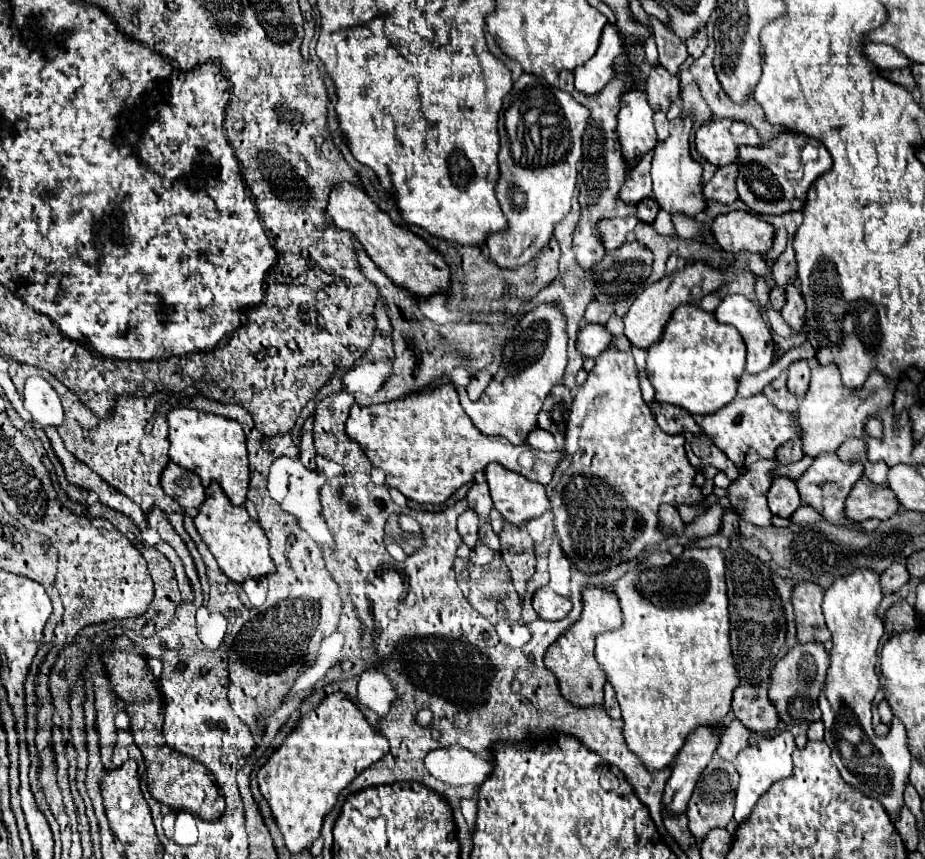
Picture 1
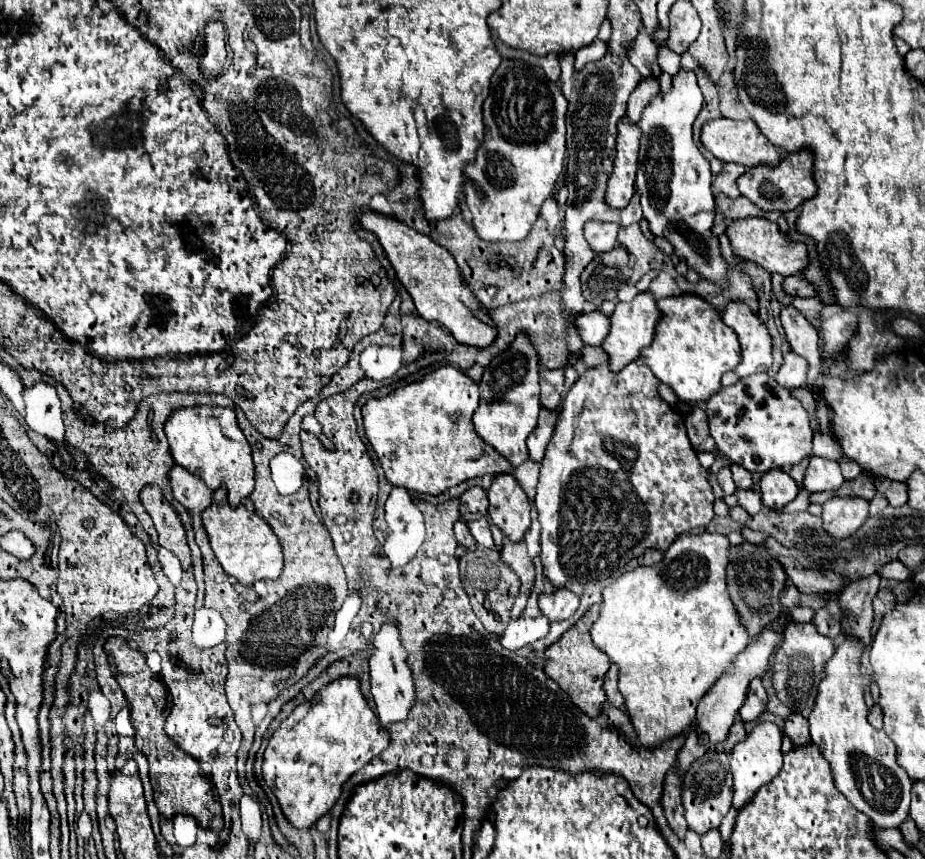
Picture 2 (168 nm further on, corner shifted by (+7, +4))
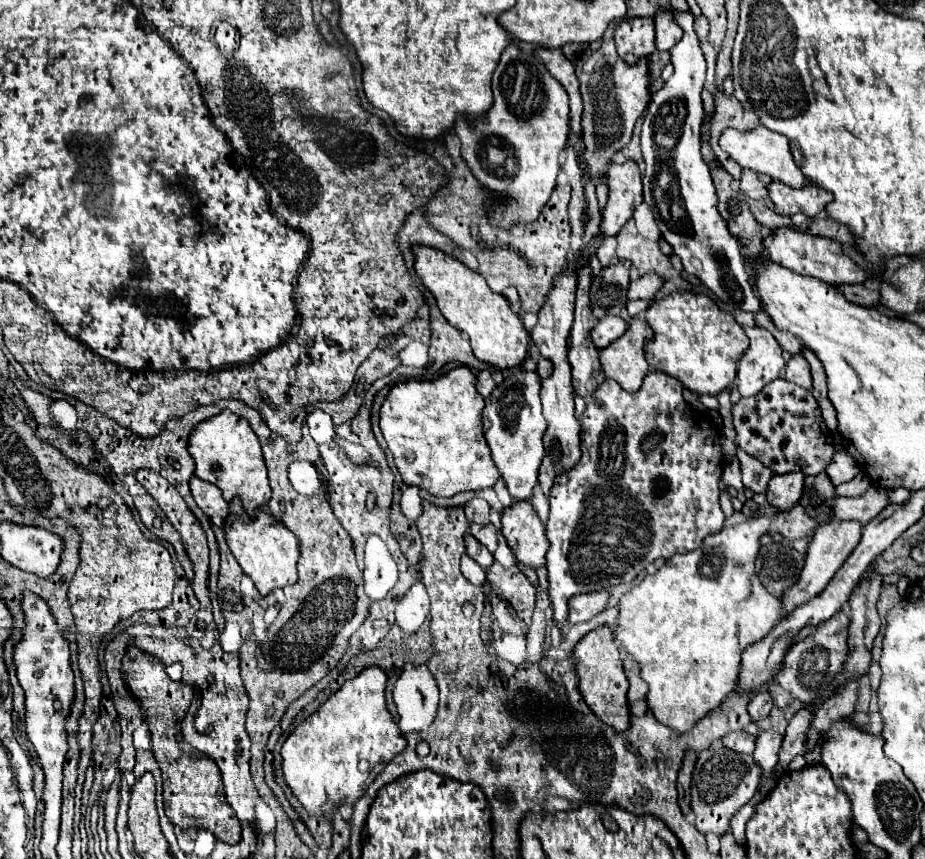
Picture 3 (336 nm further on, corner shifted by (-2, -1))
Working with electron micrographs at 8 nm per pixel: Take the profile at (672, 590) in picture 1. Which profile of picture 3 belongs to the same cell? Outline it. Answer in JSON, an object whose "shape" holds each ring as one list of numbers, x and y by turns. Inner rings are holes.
{"shape":[[758,516,706,536,700,548,668,558,656,574,646,576,640,584,622,594,618,602,620,616,618,632,612,632,614,640,640,664,640,676,648,684,648,710,660,724,676,732,688,732,698,720,726,700,736,686,742,652,764,638,782,616,782,602,764,590,754,572,758,540,768,532,768,526,768,518]]}

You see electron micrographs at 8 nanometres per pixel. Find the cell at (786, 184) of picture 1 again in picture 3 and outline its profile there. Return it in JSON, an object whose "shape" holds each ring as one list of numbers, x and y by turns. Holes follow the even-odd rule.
{"shape":[[772,182,768,184,768,198,774,202,774,210,784,216,792,214,806,214,806,216,816,216,818,212,824,210,824,206,832,200,830,192,818,190,816,186,804,186,800,190,794,190,782,182]]}

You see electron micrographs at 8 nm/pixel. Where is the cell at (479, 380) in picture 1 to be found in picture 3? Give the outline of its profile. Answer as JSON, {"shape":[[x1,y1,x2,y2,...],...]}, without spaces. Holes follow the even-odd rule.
{"shape":[[482,370,482,372,478,374,478,392,480,392,484,398,488,398,488,394,492,392,492,388,494,388,494,380,492,380,492,376,490,376,490,370]]}

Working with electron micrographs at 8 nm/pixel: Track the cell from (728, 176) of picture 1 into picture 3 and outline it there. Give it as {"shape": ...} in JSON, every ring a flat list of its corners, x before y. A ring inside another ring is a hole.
{"shape":[[742,170,742,178,740,178,740,192,748,198,766,198,766,186,772,182,770,176,766,174,758,174,752,170]]}

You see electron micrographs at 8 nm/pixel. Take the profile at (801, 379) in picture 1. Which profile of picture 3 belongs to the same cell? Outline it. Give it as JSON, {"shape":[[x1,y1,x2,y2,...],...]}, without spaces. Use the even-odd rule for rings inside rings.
{"shape":[[794,354,794,356,788,360,788,364,786,364,786,368,784,368,784,378,790,380,792,384,798,384,798,386,806,388,806,390,812,388,810,366,808,366,808,362,806,362,806,358,804,358,802,354]]}

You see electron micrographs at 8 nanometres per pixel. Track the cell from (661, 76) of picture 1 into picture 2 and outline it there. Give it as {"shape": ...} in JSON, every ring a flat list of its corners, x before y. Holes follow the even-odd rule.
{"shape":[[641,29,631,47,627,49,627,59,639,69,643,77,657,77,659,75,659,65,657,65,657,43,645,35]]}

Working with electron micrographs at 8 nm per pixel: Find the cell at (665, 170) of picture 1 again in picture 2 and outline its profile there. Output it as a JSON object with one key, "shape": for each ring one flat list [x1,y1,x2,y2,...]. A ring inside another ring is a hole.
{"shape":[[679,69,673,75,671,91,669,93,657,93,647,107,641,113,641,119,635,123,641,129,641,151,639,151,639,169,637,169,637,193,641,197,641,207,643,207,643,219,649,223,649,229,655,237,665,237,671,245,673,251,679,259,683,259,689,269,697,271,703,279,719,285,721,289,729,287,727,281,727,263,721,255,719,239,713,235,713,205,715,197,711,193,711,169,707,159,701,155,697,145,693,143,693,121,697,113,701,111,703,103,703,93,697,85,697,77,691,69]]}

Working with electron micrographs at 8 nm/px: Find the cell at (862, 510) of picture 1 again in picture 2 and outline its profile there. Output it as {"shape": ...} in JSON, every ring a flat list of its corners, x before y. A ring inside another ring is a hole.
{"shape":[[833,497,823,505,823,529,833,539,851,537,869,517,869,501,851,497]]}

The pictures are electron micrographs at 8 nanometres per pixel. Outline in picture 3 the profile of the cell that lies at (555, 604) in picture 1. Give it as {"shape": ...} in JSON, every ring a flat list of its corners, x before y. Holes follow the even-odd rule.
{"shape":[[598,590,598,592,574,596,574,600,570,600,568,624,572,626,572,624,586,622,586,620,594,618,596,614,600,614,604,610,606,602,608,602,608,592,606,590]]}

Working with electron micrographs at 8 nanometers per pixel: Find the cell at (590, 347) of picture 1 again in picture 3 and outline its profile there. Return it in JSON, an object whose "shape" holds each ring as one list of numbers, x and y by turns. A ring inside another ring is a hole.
{"shape":[[604,316,590,332,590,338,598,350,612,344,616,338,620,338,626,332,628,324,620,316]]}

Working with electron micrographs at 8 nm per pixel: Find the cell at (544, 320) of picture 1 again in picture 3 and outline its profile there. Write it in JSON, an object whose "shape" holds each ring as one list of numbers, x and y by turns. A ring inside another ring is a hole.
{"shape":[[524,368,504,370,504,380,496,384,492,394,486,398,484,408,484,438,490,446,492,460,500,470,512,500,530,500,532,488,538,484,538,468,544,458,542,434,546,430,546,420,542,416,540,404,540,376,536,372,526,372]]}

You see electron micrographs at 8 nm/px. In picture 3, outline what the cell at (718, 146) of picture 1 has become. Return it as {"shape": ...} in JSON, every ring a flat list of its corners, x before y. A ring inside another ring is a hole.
{"shape":[[756,126,754,130,748,130,748,132,738,132,738,130,726,130,722,132,720,136,720,148,730,156,734,158,742,168,750,168,754,172,760,172,760,174,768,174,772,180,778,180,778,182,784,182,786,186,792,186,792,188,802,188,808,182,808,178,800,172,800,168,794,164,792,160,792,154,790,154,790,148,788,148,788,140,786,136,782,134,776,134,764,126]]}

